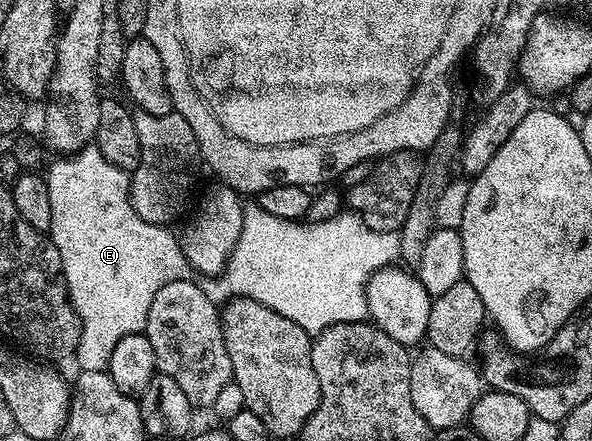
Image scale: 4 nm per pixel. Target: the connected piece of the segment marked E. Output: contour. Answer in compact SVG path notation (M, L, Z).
M87 145L75 154L55 160L56 163L45 171L49 202L53 205L49 241L57 253L61 253L67 291L81 321L81 341L73 359L84 371L106 371L109 357L113 357L113 349L117 349L117 341L121 341L121 337L140 334L146 328L149 305L153 305L157 289L169 285L169 281L188 278L187 259L176 232L174 235L166 226L137 217L131 204L128 172L117 169L117 165L109 165L95 146Z

